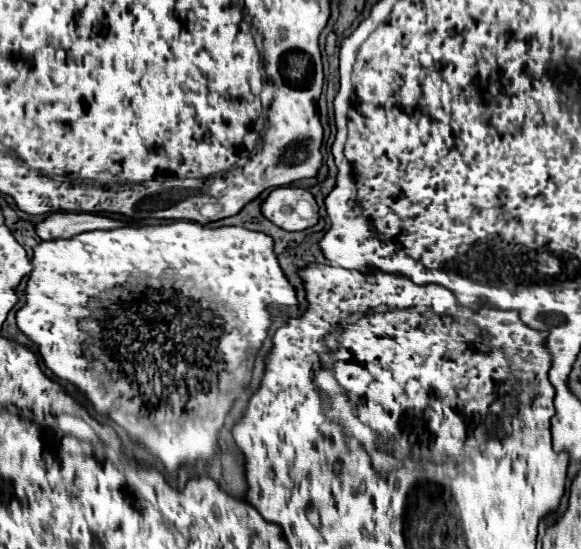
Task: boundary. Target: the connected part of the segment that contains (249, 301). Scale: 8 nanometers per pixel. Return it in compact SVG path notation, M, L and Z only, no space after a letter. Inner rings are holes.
M176 220L176 222L168 222L168 224L160 224L160 226L142 226L142 228L132 228L132 226L124 226L124 228L114 228L114 230L94 230L94 232L84 232L84 234L78 234L78 236L74 236L74 238L70 238L70 240L52 240L52 242L42 242L42 244L38 244L38 246L36 246L36 248L34 248L34 258L32 258L32 266L34 266L34 268L32 268L32 272L30 272L30 278L28 278L28 286L26 286L26 304L24 304L24 306L22 306L22 308L20 308L20 310L18 310L18 314L16 314L16 322L18 322L18 328L20 328L20 330L22 330L22 332L24 332L24 334L26 334L26 336L28 336L28 338L30 338L30 340L32 340L32 342L36 342L36 344L38 344L38 346L40 346L40 354L42 354L42 358L44 358L44 362L46 362L46 366L48 366L48 368L50 368L50 370L52 370L52 372L54 372L54 374L56 374L56 376L58 376L58 378L62 378L62 380L68 380L68 382L72 382L72 384L76 384L76 386L78 386L78 388L80 388L80 390L82 390L82 392L84 392L84 394L88 394L88 390L106 390L106 392L108 392L108 390L118 390L118 396L122 396L122 390L124 390L124 402L122 402L122 398L120 398L120 404L118 404L118 402L116 402L116 404L112 404L112 406L108 406L108 416L110 416L110 418L112 418L112 420L116 420L116 424L118 424L118 426L122 426L122 428L124 428L124 430L128 430L128 434L130 434L130 436L132 436L132 438L134 438L134 440L140 440L140 442L142 442L142 444L144 444L144 446L146 446L146 448L148 448L148 450L150 450L150 452L152 452L152 454L154 454L154 456L156 456L156 458L160 458L160 460L162 460L162 462L164 462L164 464L166 464L166 468L168 468L168 472L170 472L170 474L176 474L176 470L178 470L178 466L180 466L180 464L182 464L182 462L194 462L194 460L198 460L198 458L200 458L200 460L210 460L210 458L212 458L212 456L214 456L214 454L218 454L218 452L220 452L220 450L218 450L218 440L216 440L216 434L218 434L218 432L216 432L216 428L220 428L220 426L222 426L222 422L224 422L224 418L226 418L226 414L228 414L228 410L230 410L230 406L232 406L232 400L234 400L234 398L238 398L238 396L240 396L240 392L242 392L242 391L243 391L243 390L244 390L244 389L245 389L245 387L246 387L246 384L248 384L248 382L250 382L250 374L252 374L252 368L253 368L253 362L254 362L254 359L255 359L255 357L256 357L256 355L257 355L257 353L258 353L258 351L259 351L259 349L260 349L260 348L261 348L261 346L262 346L262 340L264 340L264 338L266 338L266 326L270 326L270 314L268 314L268 308L272 308L272 306L296 306L296 304L298 304L298 300L296 300L296 292L294 292L294 288L292 288L292 284L290 284L290 282L288 282L288 280L286 280L286 276L284 276L284 272L282 272L282 268L280 268L280 264L278 264L278 260L276 260L276 254L274 254L274 248L272 248L272 244L274 244L274 242L272 242L272 238L270 238L270 236L268 236L268 234L264 234L264 232L254 232L254 230L246 230L246 228L240 228L240 226L220 226L220 228L210 228L210 226L202 226L202 224L196 224L196 222L184 222L184 220ZM106 292L108 292L108 296L106 296L106 302L108 302L108 308L104 308L104 312L100 312L100 298L102 298L102 294L106 294ZM82 320L88 320L88 324L84 324L84 330L82 330L82 328L80 328L80 322L82 322ZM108 362L110 362L110 364L116 364L116 370L118 370L118 372L108 372L108 370L112 370L112 368L108 368L108 366L110 366L110 364L108 364Z

